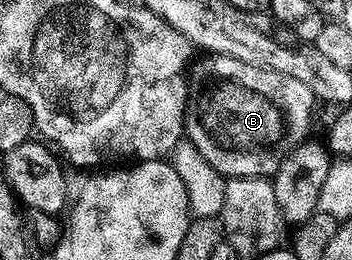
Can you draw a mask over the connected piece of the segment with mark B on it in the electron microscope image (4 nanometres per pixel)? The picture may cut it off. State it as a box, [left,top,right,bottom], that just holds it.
[184,54,315,178]

